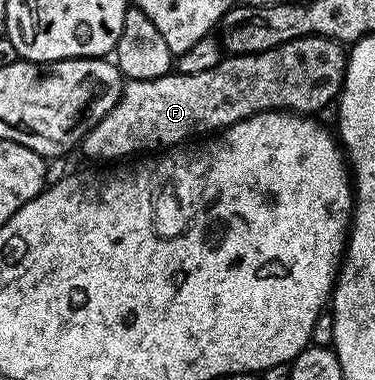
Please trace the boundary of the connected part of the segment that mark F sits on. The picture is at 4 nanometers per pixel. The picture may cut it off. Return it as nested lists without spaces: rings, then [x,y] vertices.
[[[304,35],[301,39],[275,45],[263,53],[230,54],[204,73],[191,73],[190,75],[170,73],[163,77],[155,77],[155,81],[128,80],[122,86],[121,96],[115,109],[111,109],[107,117],[103,117],[90,126],[79,144],[79,151],[82,151],[89,159],[121,161],[124,160],[121,159],[124,155],[137,155],[140,151],[157,153],[162,149],[176,148],[184,144],[181,142],[191,138],[192,135],[206,134],[205,136],[208,136],[218,129],[230,127],[264,111],[317,113],[313,111],[323,110],[329,102],[330,106],[340,96],[341,86],[345,80],[346,58],[346,48],[336,39],[327,39],[324,35]]]

